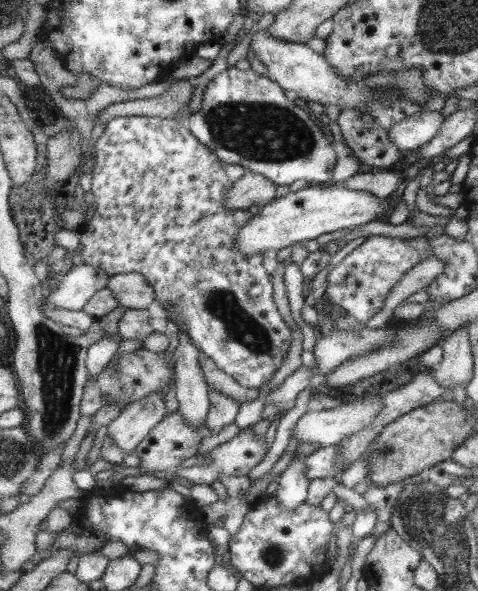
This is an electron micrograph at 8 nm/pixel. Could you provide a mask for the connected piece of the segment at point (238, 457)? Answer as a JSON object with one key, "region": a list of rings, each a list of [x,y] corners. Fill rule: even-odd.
{"region":[[[248,426],[240,430],[236,436],[228,441],[218,444],[208,452],[199,454],[206,459],[209,459],[210,463],[204,466],[193,465],[191,467],[175,469],[175,473],[171,470],[168,473],[167,479],[172,481],[172,479],[179,477],[189,480],[193,485],[210,485],[214,480],[217,480],[217,477],[219,476],[227,475],[238,477],[247,475],[247,472],[263,459],[265,452],[267,452],[270,446],[270,444],[267,443],[265,436],[263,436],[263,438],[257,438],[250,428],[251,426]]]}

